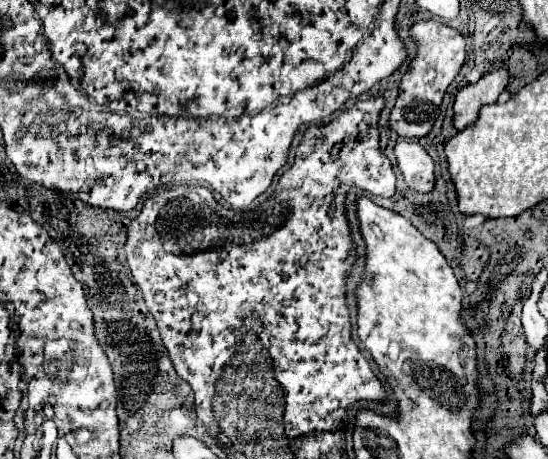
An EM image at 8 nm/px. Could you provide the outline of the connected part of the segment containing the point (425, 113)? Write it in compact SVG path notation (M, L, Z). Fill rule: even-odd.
M424 19L410 25L410 37L416 43L416 57L410 61L410 67L400 83L400 93L396 97L394 109L390 111L390 129L400 137L424 137L430 133L442 97L454 77L460 73L460 67L466 59L466 39L452 27L436 21Z

